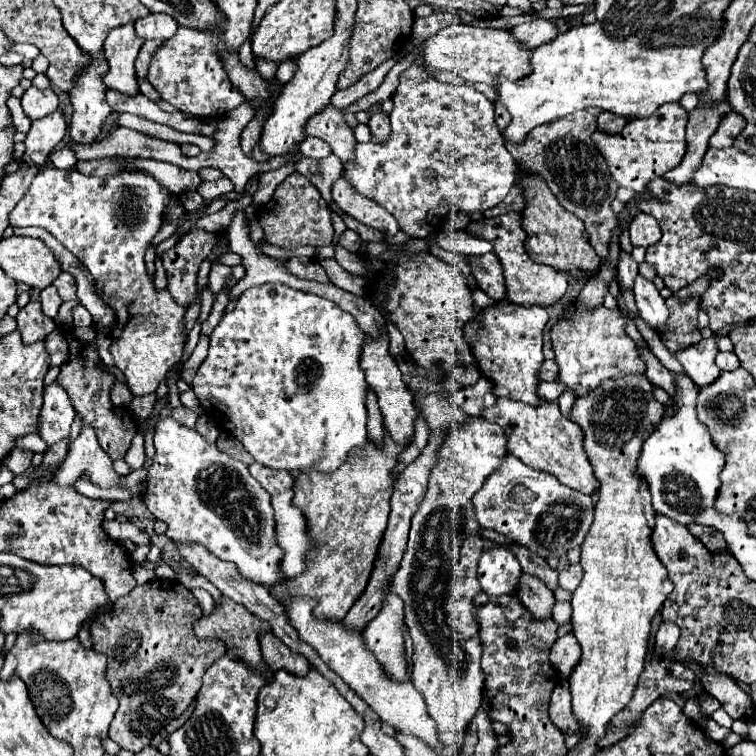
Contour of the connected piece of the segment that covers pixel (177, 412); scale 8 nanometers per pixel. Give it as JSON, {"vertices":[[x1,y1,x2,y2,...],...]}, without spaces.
{"vertices":[[179,405,177,409,173,409,171,411,171,417,177,419,179,423,187,425,187,427,195,427,195,423,197,423,197,413,191,411,191,409,185,409,183,405]]}

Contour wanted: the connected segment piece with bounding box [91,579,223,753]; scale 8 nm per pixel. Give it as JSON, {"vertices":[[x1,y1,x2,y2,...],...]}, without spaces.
{"vertices":[[155,579,155,581,145,583,145,585,137,585,129,595,125,595,119,603,115,603,113,613,107,613,107,615,99,617,99,619,91,625,93,649,95,649,97,653,107,655,107,679,109,679,109,683,111,683,111,691,113,691,113,695,115,695,117,701,119,701,119,709,117,709,115,719,113,719,113,723,111,723,109,737,111,737,115,743,119,743,121,749,129,749,129,751,133,751,133,753,139,753,143,747,149,745,149,741,151,741,159,731,163,731,163,729,165,729,175,717,179,717,179,715,189,707,189,703,197,697,197,693,199,693,199,689,201,689,201,679,203,679,203,673,205,673,207,667,209,667,209,661,215,661,215,657,217,657,219,653,223,653,223,651,219,649,221,643,215,643,215,641,199,641,199,639,195,637,195,633,193,633,193,625,197,623,199,617,201,617,199,603,197,603,197,599,193,597,193,593,191,593,189,589,185,589,179,581]]}

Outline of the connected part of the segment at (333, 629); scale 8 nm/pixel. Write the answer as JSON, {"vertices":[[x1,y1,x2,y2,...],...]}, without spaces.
{"vertices":[[295,599,293,603,289,603,289,607,285,607,289,623,299,631,299,637,303,641,307,641,311,647,315,647,317,653,321,655,321,659,337,675,341,675,341,679,357,695,361,693,361,697,371,705,371,709,381,717,381,721,389,723,393,729,421,737,429,747,433,747,439,755,443,755,443,745,439,743,437,733,435,733,435,721,431,721,425,701,423,701,421,693,411,685,411,681,393,683,389,677,383,675,381,665,369,653,369,649,363,645,361,631,347,631,341,623,333,623,333,621,317,621,317,619,313,619,311,609,313,609,311,599]]}

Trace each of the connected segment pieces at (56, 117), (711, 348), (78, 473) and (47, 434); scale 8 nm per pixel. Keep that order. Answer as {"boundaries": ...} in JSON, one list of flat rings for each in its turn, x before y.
{"boundaries":[[[59,109,43,119,33,121,31,131,25,137,27,151,23,153,21,161,25,165,37,165,39,169,43,169,47,163,47,155,61,143,63,137,65,137,65,119]],[[727,325,723,331,713,333,709,339,701,339,697,345,691,345,689,349,681,349,681,353,675,353,677,361,683,365,685,373,695,381,695,385,703,387,713,383,719,377,719,369,715,365,715,355,719,353,717,339,721,335,729,335,729,331,735,325]],[[83,427,83,429,81,429,79,437,71,443,65,461,63,461,61,467,55,471,55,481,57,481,57,485,61,485,61,487,75,485,75,481,81,479,81,477,89,477,91,483,95,483,97,487,103,487,103,489,109,489,109,487,123,487,123,489,129,489,133,497,139,497,139,499,145,497,145,477,147,477,147,467,141,467,141,469,129,473,127,477,117,475,115,469,113,469,111,459,105,457,105,453,103,453,101,445,97,443,97,437,95,437,95,433,93,433,91,427]],[[57,383,45,387,45,397,43,397,43,407,41,407,41,421,37,435,47,443,53,445,59,441,59,437,67,437,71,423,75,419,75,409,69,401,69,395,65,389]]]}

